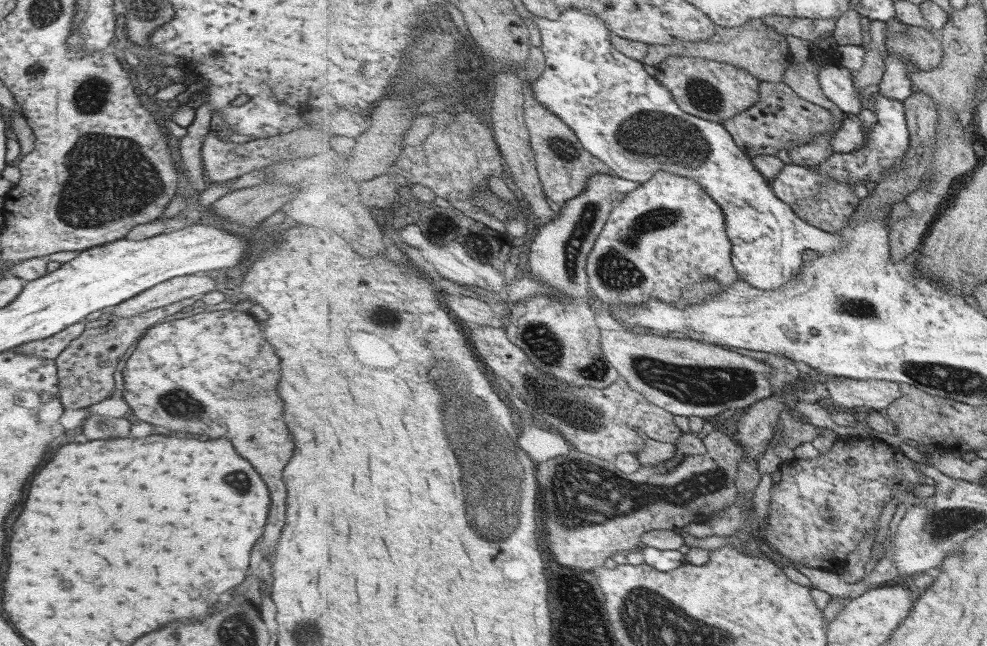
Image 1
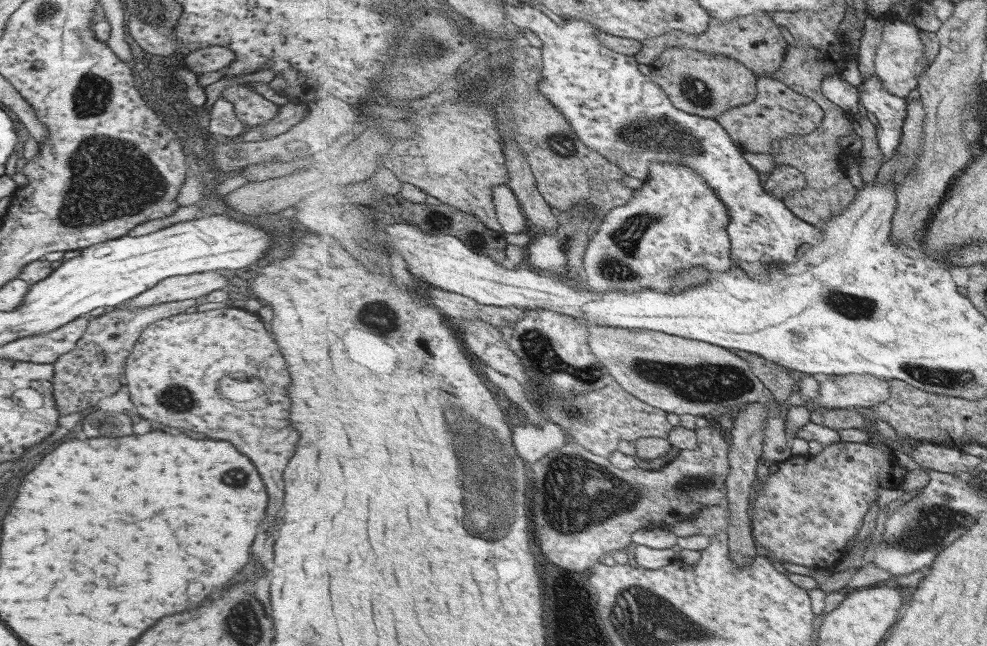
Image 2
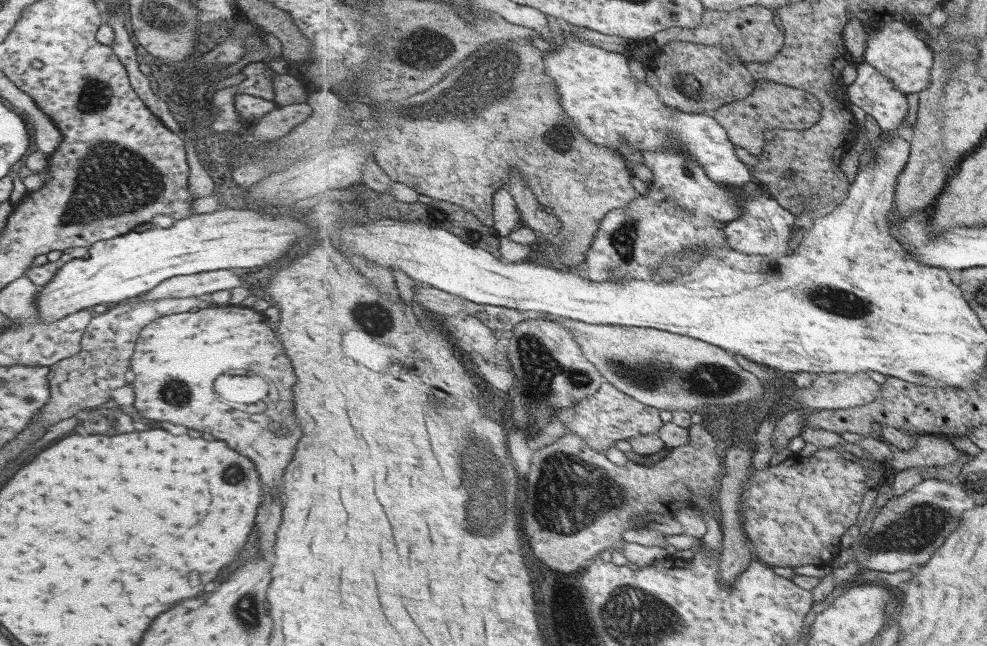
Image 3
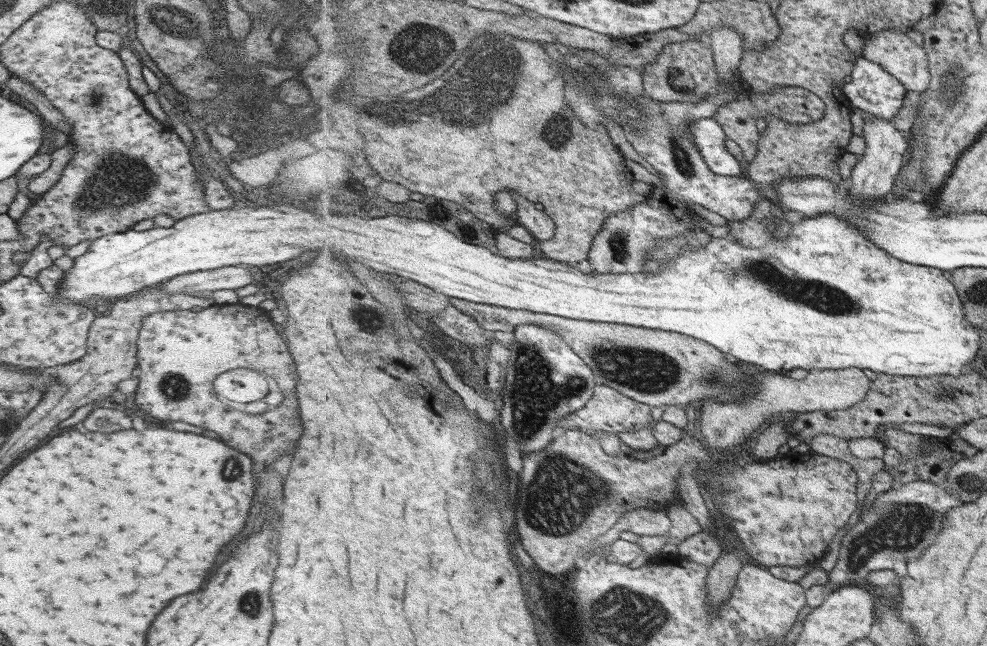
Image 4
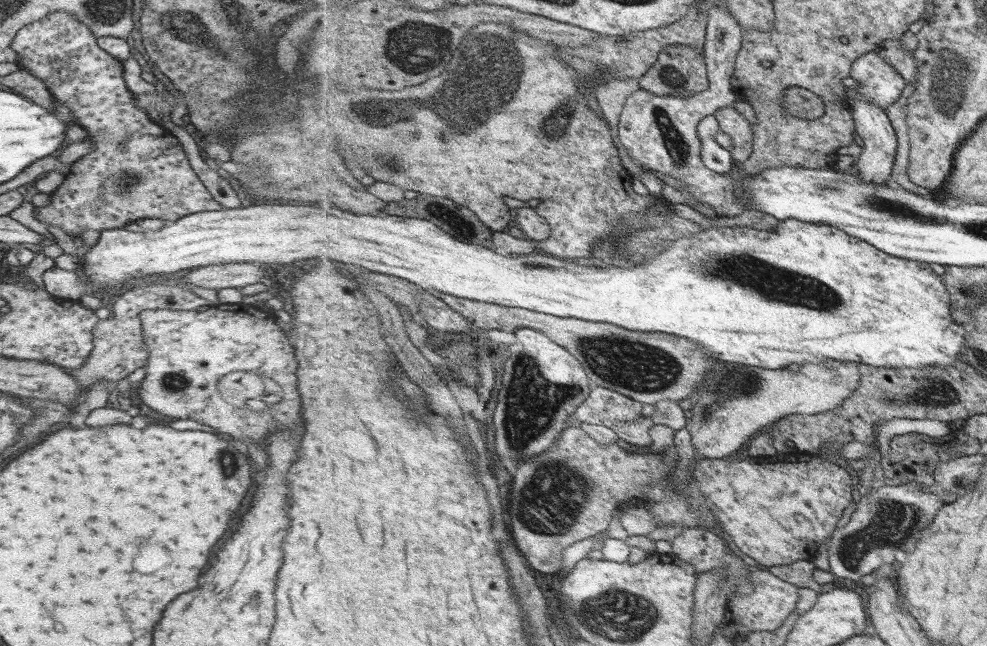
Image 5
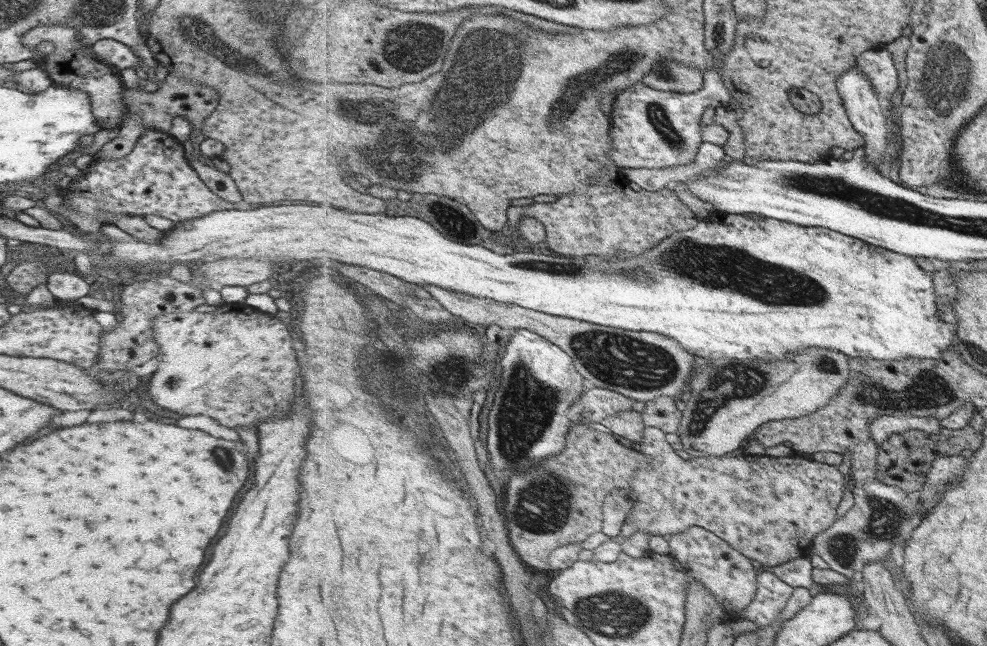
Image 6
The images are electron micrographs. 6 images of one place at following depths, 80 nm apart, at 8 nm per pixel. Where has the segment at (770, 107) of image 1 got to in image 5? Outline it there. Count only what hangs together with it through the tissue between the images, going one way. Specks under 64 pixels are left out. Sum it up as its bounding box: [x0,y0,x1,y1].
[712,87,826,165]

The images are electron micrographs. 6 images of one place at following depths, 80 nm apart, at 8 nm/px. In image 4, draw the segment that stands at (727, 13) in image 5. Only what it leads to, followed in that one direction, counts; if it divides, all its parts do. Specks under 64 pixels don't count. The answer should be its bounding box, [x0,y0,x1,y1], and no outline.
[588,26,764,275]

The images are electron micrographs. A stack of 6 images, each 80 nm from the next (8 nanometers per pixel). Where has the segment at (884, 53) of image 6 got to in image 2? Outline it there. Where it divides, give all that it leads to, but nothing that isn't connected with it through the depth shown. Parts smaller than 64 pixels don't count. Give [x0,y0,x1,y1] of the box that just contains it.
[861,74,908,160]

